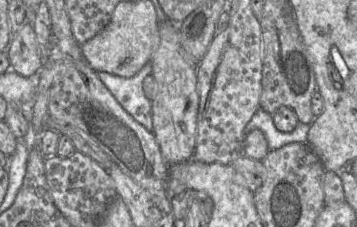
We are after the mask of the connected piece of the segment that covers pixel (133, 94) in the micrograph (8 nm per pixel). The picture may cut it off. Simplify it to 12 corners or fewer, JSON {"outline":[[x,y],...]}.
{"outline":[[150,61],[132,77],[97,76],[119,104],[153,133],[152,100],[143,91]]}

